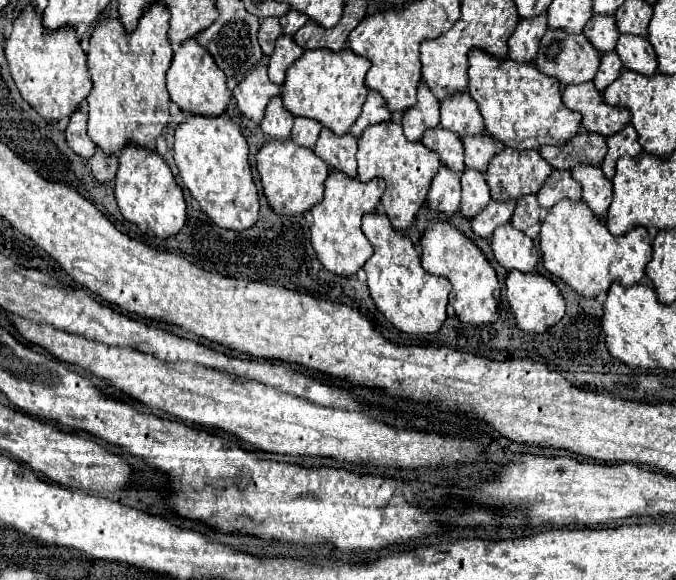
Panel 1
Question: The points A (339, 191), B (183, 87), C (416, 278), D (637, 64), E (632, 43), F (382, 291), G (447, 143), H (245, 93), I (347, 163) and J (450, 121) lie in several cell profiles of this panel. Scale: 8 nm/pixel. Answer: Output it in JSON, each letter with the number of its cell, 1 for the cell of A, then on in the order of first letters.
{"A":1,"B":2,"C":3,"D":4,"E":4,"F":3,"G":5,"H":6,"I":7,"J":8}

